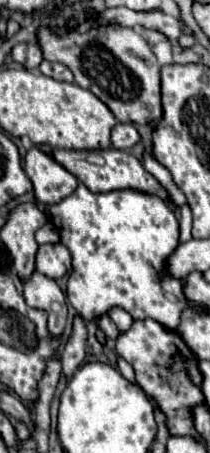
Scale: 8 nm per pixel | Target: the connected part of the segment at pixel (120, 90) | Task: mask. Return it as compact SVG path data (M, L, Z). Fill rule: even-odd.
M99 27L83 35L63 33L55 35L51 29L39 31L39 47L47 61L59 61L71 69L75 83L95 93L121 123L147 125L163 117L159 63L145 39L135 29L127 27Z

